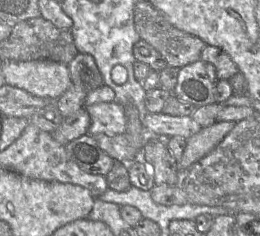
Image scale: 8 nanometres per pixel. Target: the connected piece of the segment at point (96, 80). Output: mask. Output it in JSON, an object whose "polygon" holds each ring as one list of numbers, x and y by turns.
{"polygon":[[78,53,68,64,71,85,81,88,86,93,102,86,103,77,95,59,87,53]]}

